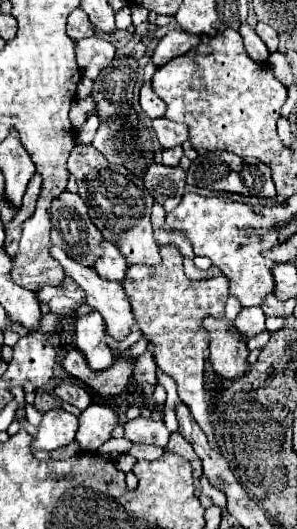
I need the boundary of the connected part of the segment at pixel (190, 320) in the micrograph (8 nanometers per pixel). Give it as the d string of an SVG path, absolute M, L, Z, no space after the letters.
M161 247L163 261L155 267L131 265L123 287L131 301L131 309L139 329L145 333L155 351L155 361L163 373L177 383L179 399L189 407L197 425L207 435L213 449L219 449L213 423L209 419L208 394L205 389L205 349L209 333L201 321L209 315L223 317L223 307L229 297L229 279L219 275L219 281L189 281L183 273L183 255L177 247Z

